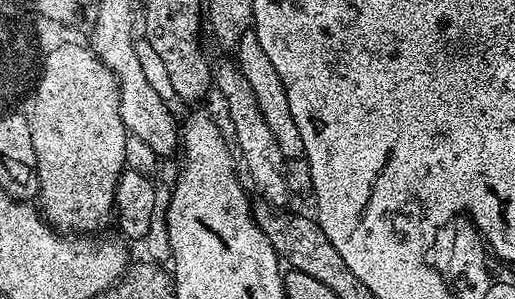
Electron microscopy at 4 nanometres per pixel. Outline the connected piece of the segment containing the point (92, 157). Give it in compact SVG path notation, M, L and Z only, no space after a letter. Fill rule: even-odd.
M63 43L47 56L42 56L38 83L29 103L33 153L37 157L39 178L37 203L44 220L60 233L98 232L95 230L106 219L112 218L117 181L125 170L128 134L119 112L119 86L111 70L95 56L95 52L83 47Z

